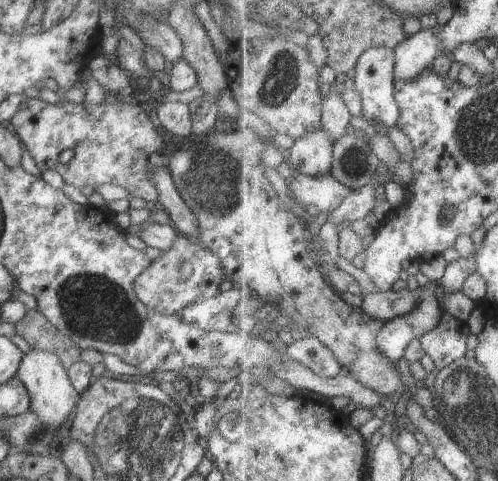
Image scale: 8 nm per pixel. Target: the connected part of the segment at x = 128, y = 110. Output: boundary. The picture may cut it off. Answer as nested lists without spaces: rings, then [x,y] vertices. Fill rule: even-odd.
[[[28,97],[19,104],[16,114],[7,125],[20,139],[23,148],[26,148],[31,154],[41,173],[47,170],[57,172],[66,184],[79,189],[88,184],[94,187],[106,184],[122,186],[131,196],[138,196],[138,198],[146,200],[147,203],[158,203],[156,187],[147,177],[148,158],[152,152],[163,151],[167,142],[160,136],[150,108],[136,101],[116,101],[107,105],[86,101],[79,104],[70,101],[50,104],[40,97]],[[63,150],[74,150],[75,152],[74,157],[66,164],[58,161],[58,155]]]

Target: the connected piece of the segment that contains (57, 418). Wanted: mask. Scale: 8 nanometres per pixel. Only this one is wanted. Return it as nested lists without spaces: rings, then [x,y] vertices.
[[[32,349],[30,354],[23,354],[15,376],[22,381],[31,398],[30,412],[36,414],[46,426],[52,427],[55,431],[60,431],[63,427],[69,428],[75,406],[80,401],[80,392],[72,386],[67,369],[56,356],[48,351]]]

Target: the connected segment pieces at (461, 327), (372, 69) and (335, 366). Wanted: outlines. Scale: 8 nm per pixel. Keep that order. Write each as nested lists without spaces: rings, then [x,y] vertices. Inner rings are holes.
[[[445,313],[440,326],[423,336],[420,341],[436,362],[437,371],[441,371],[468,354],[470,336],[472,336],[470,322]]]
[[[374,48],[360,56],[355,68],[355,90],[362,93],[365,104],[363,116],[376,127],[384,124],[388,128],[399,126],[403,110],[397,98],[397,52],[396,49]]]
[[[314,334],[298,339],[288,346],[288,354],[323,377],[334,378],[346,371],[334,350]]]

